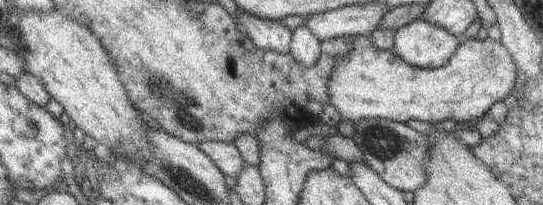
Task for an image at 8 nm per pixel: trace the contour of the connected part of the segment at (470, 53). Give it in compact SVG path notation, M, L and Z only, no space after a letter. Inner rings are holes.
M354 35L351 36L351 49L334 65L327 80L329 96L326 103L332 104L338 110L342 121L379 118L400 123L408 123L410 120L433 122L436 125L445 120L459 123L482 117L495 102L509 102L510 90L513 89L516 77L516 65L512 55L500 41L490 37L484 40L461 39L454 56L444 66L418 68L400 58L393 49L379 49L370 37Z

